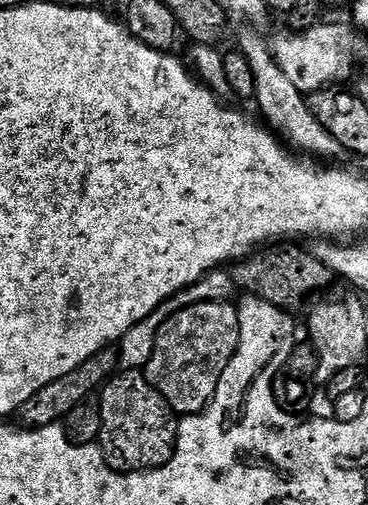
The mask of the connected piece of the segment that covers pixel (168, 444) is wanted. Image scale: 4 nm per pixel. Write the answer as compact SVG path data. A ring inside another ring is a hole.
M134 371L115 372L114 376L102 386L98 406L102 416L98 441L106 460L106 466L117 473L136 473L159 469L161 465L170 462L174 454L174 445L178 442L179 418L171 405L164 399L164 395L160 395L160 391L156 391L156 387L152 387L145 376Z

